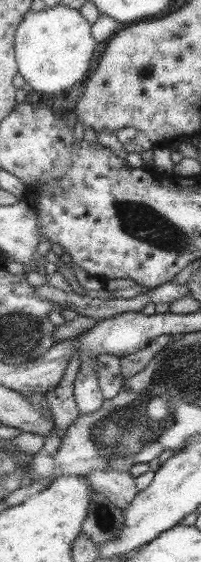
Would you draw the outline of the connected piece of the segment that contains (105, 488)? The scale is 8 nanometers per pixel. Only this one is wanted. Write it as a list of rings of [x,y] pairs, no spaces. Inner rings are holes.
[[[94,469],[84,476],[92,484],[93,490],[104,494],[106,498],[124,510],[135,499],[139,489],[136,488],[135,478],[129,473],[110,469]]]

